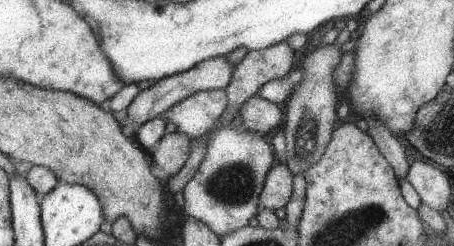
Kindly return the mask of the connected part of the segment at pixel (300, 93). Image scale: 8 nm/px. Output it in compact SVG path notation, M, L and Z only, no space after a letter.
M333 44L308 47L303 60L302 80L287 98L287 115L281 126L287 139L288 161L290 172L303 173L322 158L326 145L330 143L331 134L339 124L337 103L340 88L335 83L334 71L342 58L342 50Z

